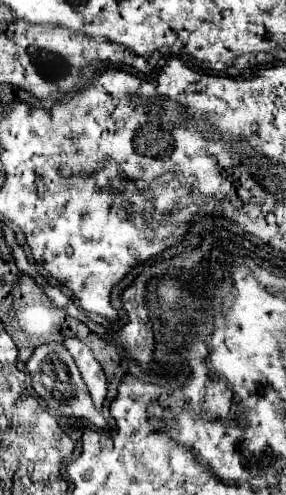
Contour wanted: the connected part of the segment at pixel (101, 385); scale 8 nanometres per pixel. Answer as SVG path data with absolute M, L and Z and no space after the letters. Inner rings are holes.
M64 339L64 347L70 351L70 355L74 357L84 383L88 385L88 391L92 395L92 401L96 405L96 409L102 409L106 393L108 393L108 385L106 385L106 377L104 371L100 367L100 363L94 359L92 351L78 339Z

